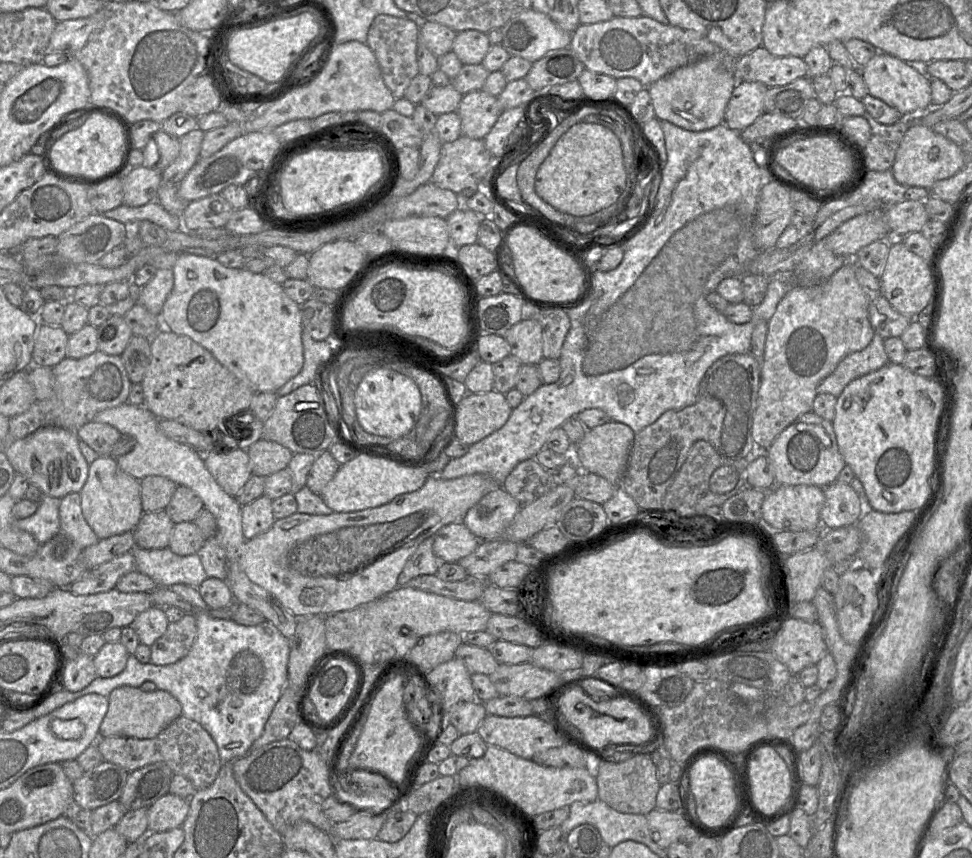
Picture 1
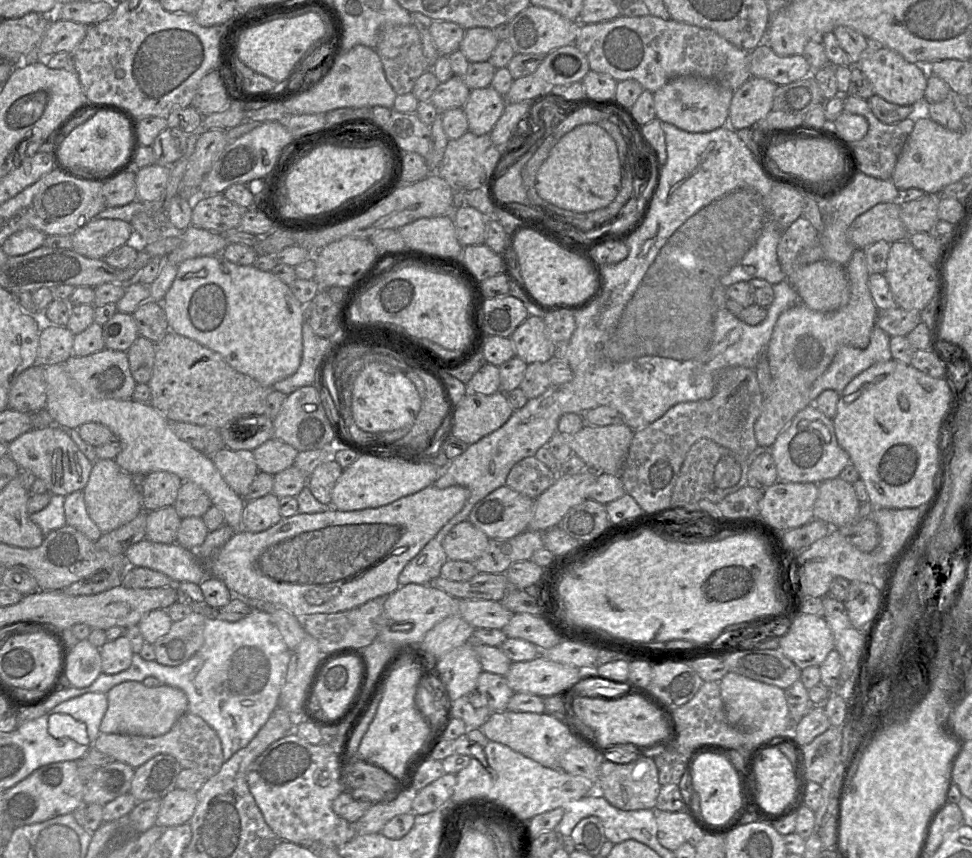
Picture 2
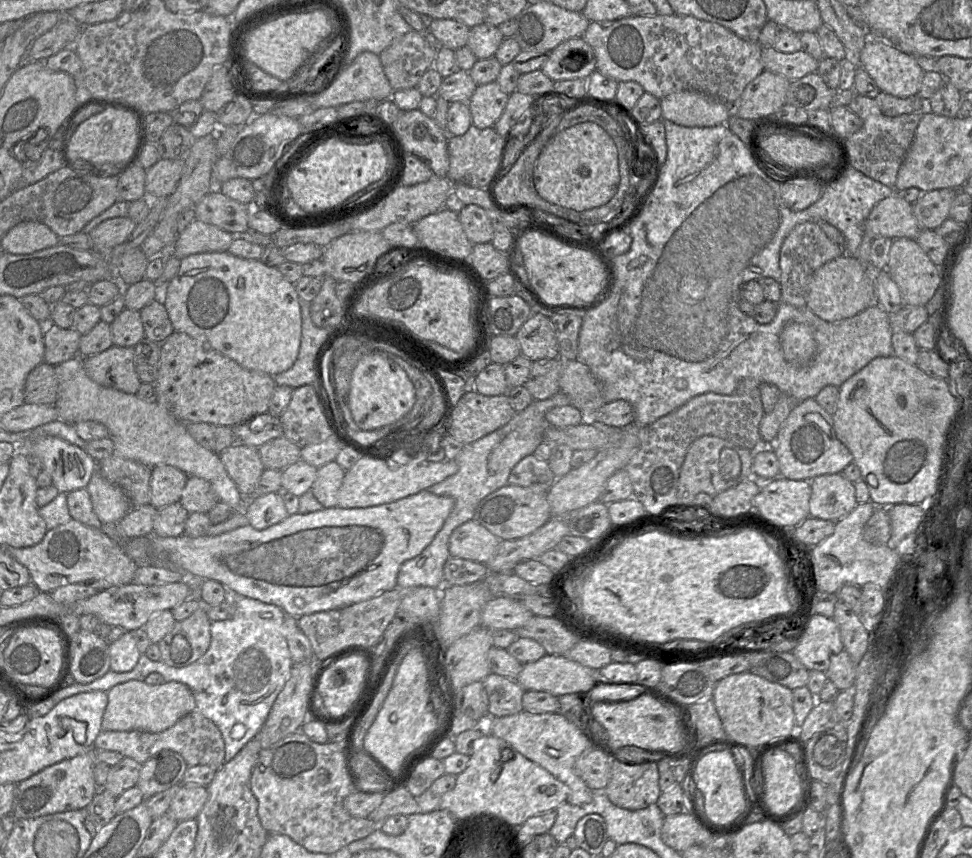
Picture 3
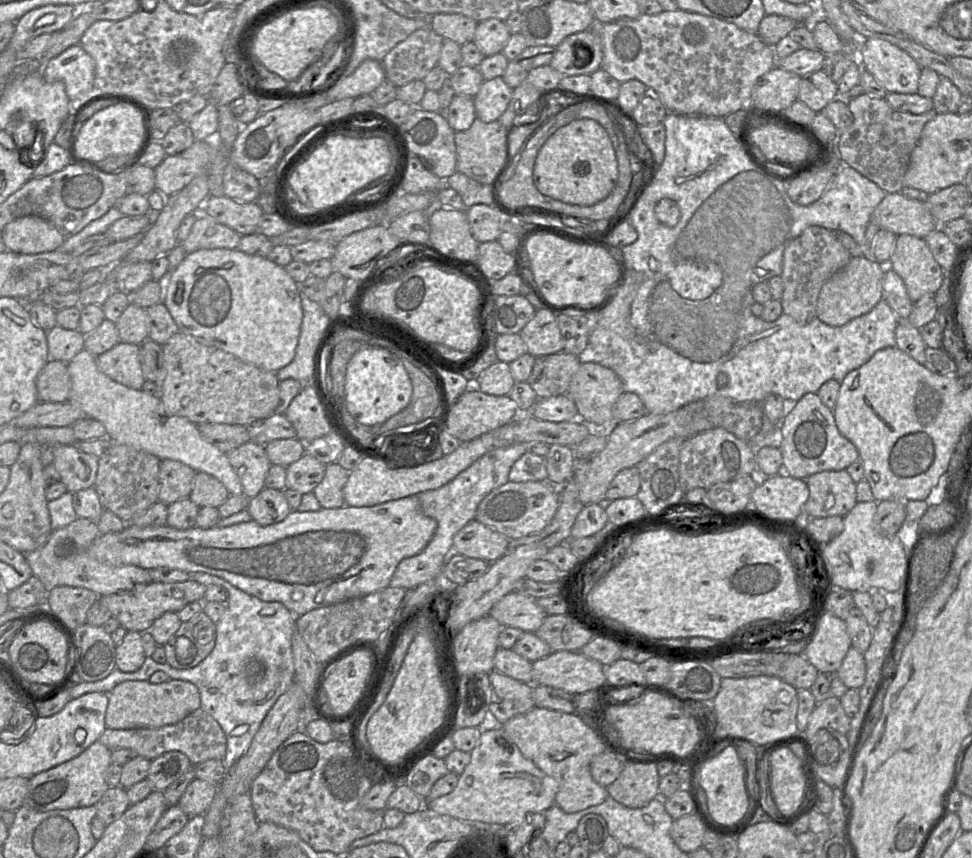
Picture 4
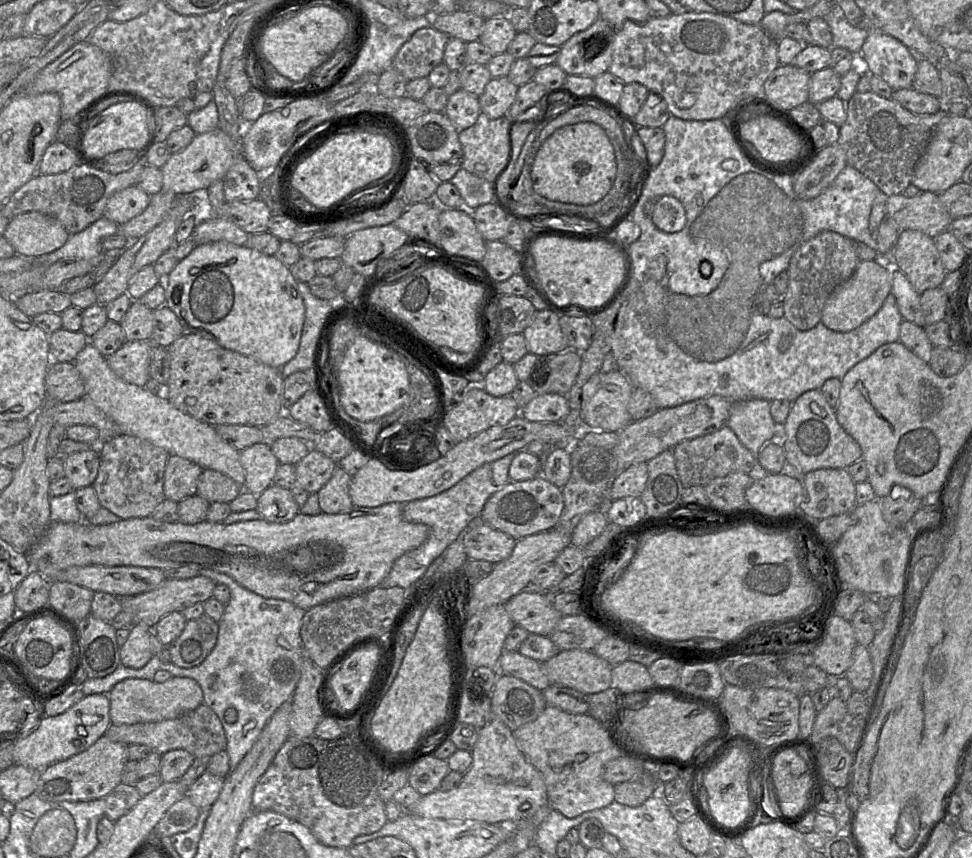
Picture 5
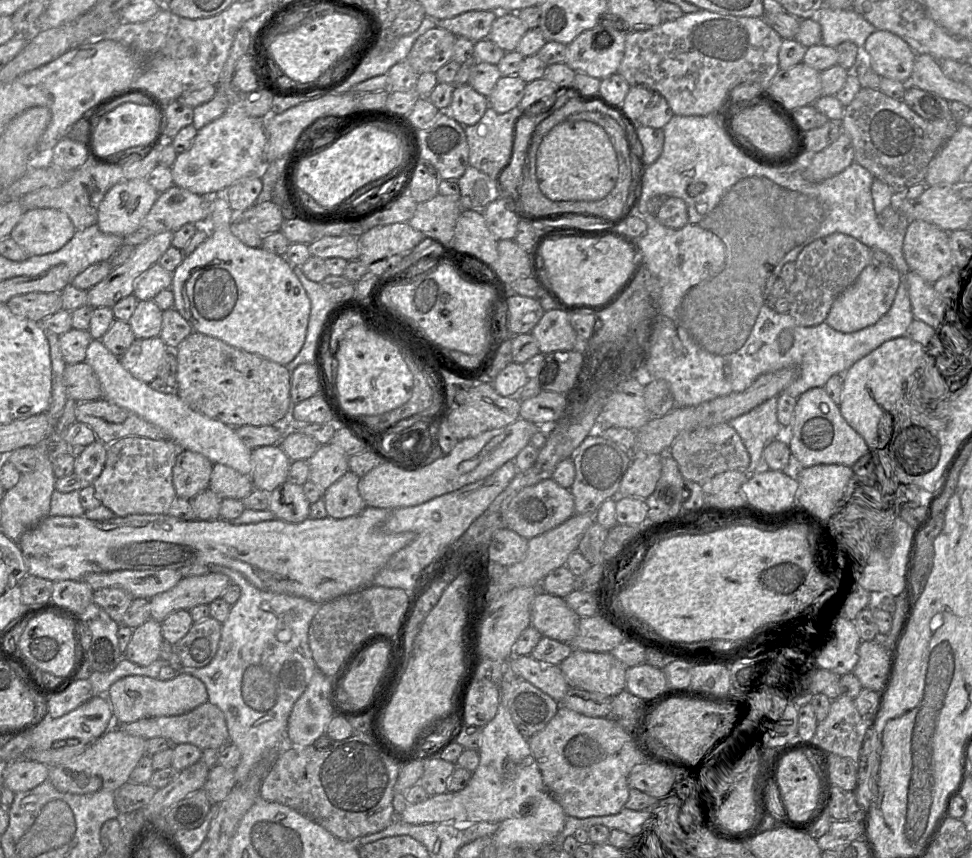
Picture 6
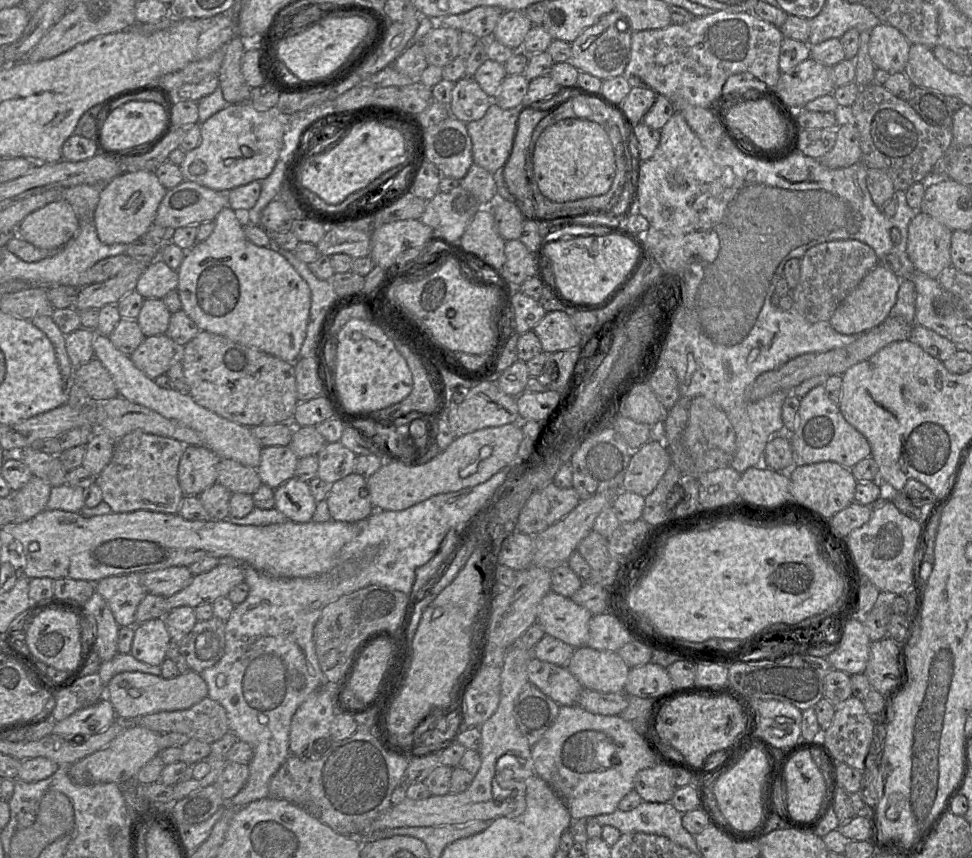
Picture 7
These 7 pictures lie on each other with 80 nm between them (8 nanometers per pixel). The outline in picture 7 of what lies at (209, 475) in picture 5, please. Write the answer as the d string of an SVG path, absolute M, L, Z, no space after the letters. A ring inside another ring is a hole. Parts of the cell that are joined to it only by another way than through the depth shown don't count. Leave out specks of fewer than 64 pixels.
M221 459L217 482L232 493L252 495L262 485L257 468L246 466L233 459Z

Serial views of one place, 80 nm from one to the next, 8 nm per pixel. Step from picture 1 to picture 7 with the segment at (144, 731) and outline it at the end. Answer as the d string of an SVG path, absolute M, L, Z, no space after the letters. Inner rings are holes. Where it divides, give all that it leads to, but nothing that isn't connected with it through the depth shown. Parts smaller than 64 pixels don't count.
M192 670L171 679L143 672L122 672L105 686L105 696L118 719L137 720L147 714L189 709L208 696L208 686L200 674Z

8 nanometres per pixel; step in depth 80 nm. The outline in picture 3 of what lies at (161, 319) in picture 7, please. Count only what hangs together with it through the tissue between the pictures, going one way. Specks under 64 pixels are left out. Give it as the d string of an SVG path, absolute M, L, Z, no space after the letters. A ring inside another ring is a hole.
M124 308L110 328L115 346L134 348L145 337L140 312L136 310Z

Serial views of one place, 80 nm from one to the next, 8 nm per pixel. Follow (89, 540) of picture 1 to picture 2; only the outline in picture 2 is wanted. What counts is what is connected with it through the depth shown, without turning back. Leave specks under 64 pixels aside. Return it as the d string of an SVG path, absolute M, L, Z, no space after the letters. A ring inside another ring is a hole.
M74 491L65 496L64 511L67 525L74 527L92 541L100 538L102 532L87 512L83 491Z

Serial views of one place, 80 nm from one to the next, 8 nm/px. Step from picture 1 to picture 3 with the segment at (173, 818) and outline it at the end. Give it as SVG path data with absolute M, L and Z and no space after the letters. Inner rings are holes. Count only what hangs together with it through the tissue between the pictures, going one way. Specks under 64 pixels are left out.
M198 784L181 785L170 804L168 813L178 822L196 819L207 799L207 787Z

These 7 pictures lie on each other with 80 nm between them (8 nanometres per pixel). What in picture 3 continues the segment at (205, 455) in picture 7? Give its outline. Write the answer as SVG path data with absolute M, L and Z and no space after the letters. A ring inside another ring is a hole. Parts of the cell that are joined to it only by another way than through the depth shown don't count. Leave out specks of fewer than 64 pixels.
M174 466L153 467L150 478L149 504L160 509L179 502L188 478L185 472Z

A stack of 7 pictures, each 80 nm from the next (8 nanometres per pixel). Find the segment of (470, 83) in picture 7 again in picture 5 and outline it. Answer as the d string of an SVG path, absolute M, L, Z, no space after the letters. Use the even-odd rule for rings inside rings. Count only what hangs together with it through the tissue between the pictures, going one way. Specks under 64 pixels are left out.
M459 89L448 97L445 115L458 130L471 127L481 114L479 96Z

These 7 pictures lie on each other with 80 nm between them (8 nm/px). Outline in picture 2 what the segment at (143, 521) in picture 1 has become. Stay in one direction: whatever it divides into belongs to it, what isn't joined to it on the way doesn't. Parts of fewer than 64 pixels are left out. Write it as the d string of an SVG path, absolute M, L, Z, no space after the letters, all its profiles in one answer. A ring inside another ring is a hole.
M173 505L149 511L146 519L145 538L152 542L174 543L181 520Z

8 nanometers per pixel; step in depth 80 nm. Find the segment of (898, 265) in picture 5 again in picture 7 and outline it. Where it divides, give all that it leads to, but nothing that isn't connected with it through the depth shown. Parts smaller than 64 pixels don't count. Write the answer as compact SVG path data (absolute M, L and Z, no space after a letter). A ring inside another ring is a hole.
M917 211L908 226L907 254L916 272L923 273L930 278L937 278L947 267L952 265L951 248L952 230L922 211Z

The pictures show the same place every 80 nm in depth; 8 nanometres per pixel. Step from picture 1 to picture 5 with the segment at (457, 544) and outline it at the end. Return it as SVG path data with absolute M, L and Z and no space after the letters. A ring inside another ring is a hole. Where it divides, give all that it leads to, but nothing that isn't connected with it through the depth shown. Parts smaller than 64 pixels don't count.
M488 524L473 528L463 535L468 559L497 564L510 557L517 540Z

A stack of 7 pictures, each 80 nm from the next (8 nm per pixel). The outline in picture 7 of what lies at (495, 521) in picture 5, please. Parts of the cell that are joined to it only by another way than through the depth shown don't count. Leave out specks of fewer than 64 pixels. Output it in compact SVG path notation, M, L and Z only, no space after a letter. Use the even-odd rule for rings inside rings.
M550 482L526 500L517 518L516 530L536 535L569 514L580 501L573 487L559 488Z

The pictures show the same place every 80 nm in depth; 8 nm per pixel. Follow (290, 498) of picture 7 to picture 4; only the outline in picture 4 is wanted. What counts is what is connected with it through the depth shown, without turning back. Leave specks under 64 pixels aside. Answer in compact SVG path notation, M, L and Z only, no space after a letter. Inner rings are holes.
M263 488L257 496L249 500L247 511L253 521L268 526L283 521L291 509L283 490Z

